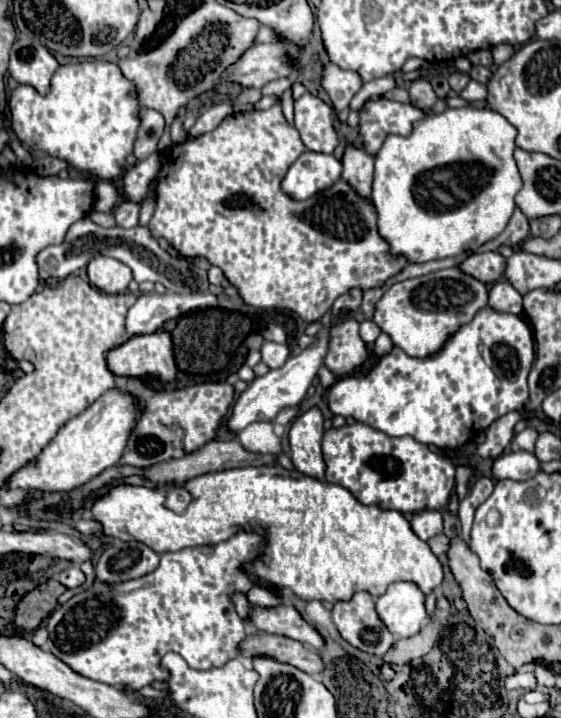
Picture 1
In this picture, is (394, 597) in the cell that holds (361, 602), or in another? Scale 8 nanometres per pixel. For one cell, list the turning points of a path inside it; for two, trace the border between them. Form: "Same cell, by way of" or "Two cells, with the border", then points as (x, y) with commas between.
Two cells, with the border (375, 598), (378, 617), (380, 617), (382, 623), (395, 637), (395, 640)

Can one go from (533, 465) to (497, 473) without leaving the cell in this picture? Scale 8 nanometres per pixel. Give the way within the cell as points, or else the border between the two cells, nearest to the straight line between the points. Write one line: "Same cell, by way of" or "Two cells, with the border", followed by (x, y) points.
Same cell, by way of (503, 469)

